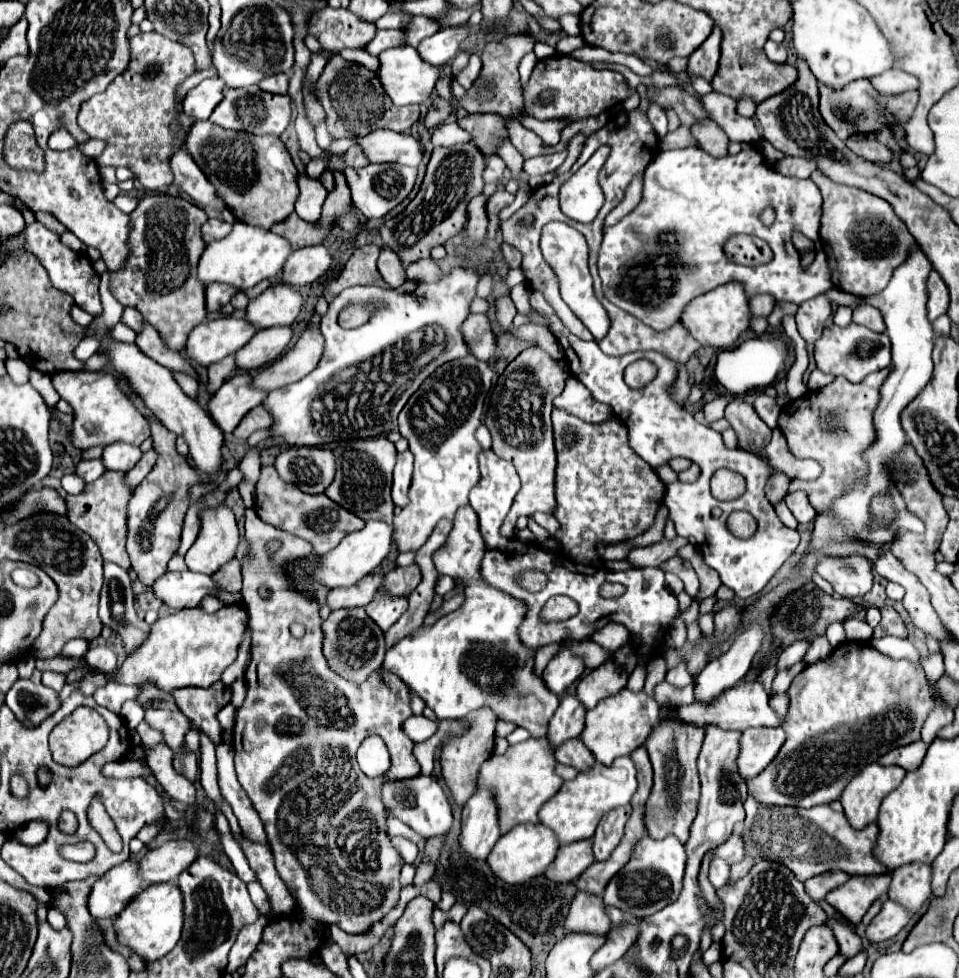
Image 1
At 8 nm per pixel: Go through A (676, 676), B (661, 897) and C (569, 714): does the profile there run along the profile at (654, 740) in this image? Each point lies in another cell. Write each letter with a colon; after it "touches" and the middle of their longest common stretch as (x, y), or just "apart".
A: apart
B: touches (666, 836)
C: apart

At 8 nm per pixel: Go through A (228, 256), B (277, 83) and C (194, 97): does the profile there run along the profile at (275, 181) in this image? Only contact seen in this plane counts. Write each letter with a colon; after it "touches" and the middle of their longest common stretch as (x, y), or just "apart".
A: touches (253, 224)
B: apart
C: touches (200, 120)

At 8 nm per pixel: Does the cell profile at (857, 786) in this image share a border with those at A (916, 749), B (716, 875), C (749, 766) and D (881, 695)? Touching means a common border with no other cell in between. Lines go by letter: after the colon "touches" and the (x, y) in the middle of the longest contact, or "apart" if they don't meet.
A: touches (892, 764)
B: apart
C: apart
D: touches (854, 776)

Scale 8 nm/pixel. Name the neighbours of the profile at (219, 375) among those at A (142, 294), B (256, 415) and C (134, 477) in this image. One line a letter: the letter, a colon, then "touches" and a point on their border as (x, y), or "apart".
A: apart
B: apart
C: apart

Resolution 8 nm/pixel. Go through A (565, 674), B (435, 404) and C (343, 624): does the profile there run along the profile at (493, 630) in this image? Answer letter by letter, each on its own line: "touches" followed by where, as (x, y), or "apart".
A: touches (547, 687)
B: touches (458, 509)
C: touches (383, 657)

